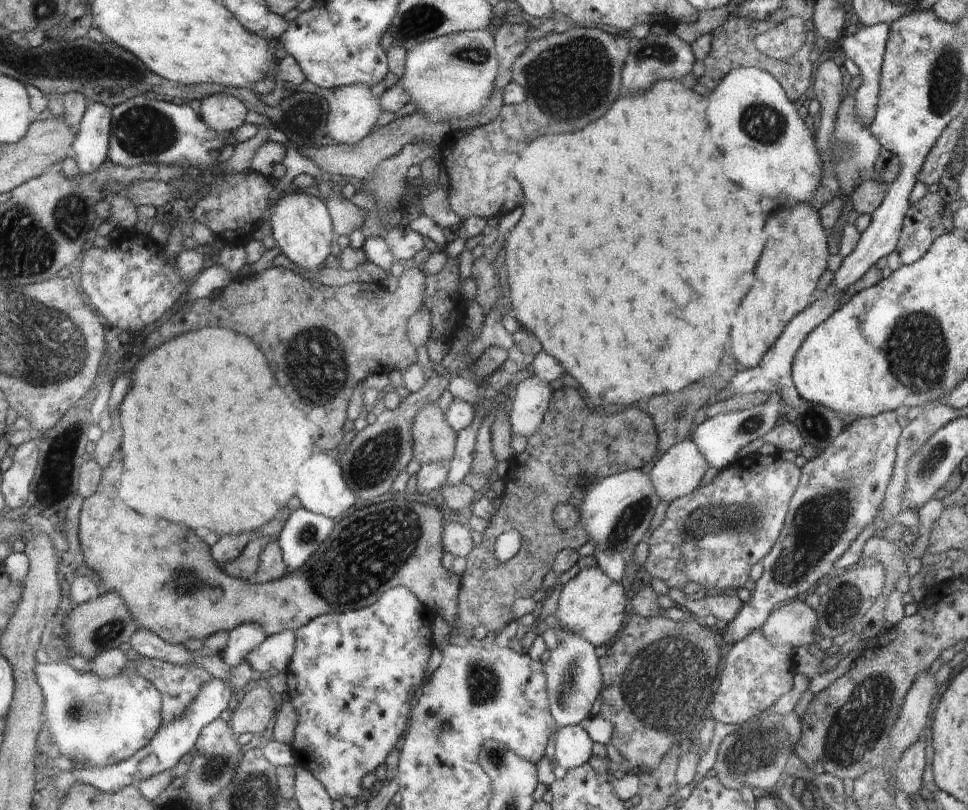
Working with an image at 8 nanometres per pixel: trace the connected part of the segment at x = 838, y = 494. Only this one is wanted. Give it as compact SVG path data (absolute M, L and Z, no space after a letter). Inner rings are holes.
M892 411L880 413L873 417L850 419L847 426L814 458L807 460L801 468L798 488L790 499L789 509L776 544L761 560L764 572L755 582L751 598L743 602L737 615L722 631L722 643L738 643L747 638L752 631L760 630L768 620L768 615L776 604L796 598L804 592L813 591L822 578L831 572L836 560L848 550L858 535L876 518L876 513L885 497L885 492L893 475L897 457L897 444L902 428L897 421L897 414Z

